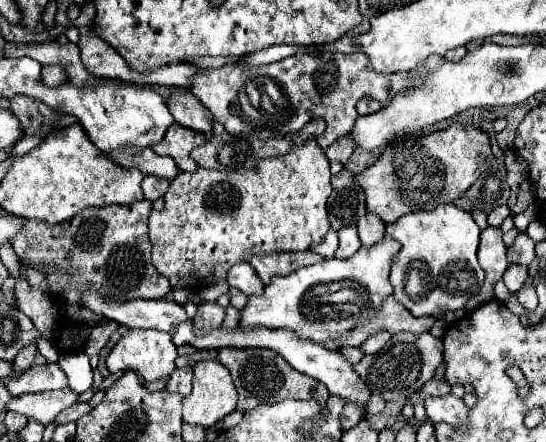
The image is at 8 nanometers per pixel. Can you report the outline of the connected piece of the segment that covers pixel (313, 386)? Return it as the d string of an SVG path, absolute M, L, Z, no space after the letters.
M220 349L218 361L232 373L234 385L238 389L238 411L242 413L256 409L262 403L278 403L284 399L314 399L324 407L330 397L328 389L320 381L302 377L302 373L286 365L286 361L278 357L278 353L270 353L270 349Z

